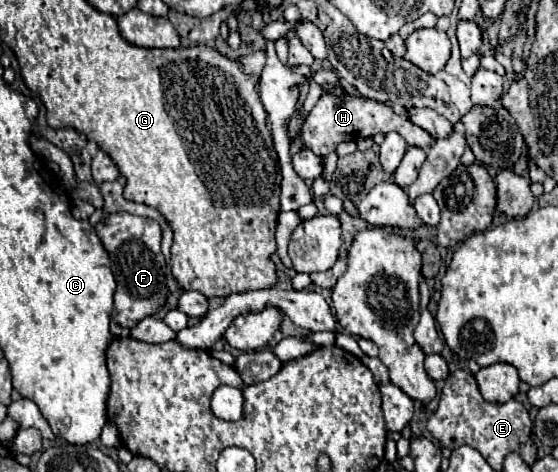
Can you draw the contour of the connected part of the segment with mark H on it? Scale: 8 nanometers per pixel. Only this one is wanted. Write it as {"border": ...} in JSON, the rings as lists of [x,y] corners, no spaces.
{"border":[[[333,88],[329,92],[321,94],[319,102],[313,106],[307,120],[303,122],[303,144],[305,144],[305,148],[313,150],[315,154],[327,156],[329,152],[333,152],[337,148],[337,144],[341,144],[345,140],[357,140],[357,136],[369,138],[375,134],[387,134],[391,130],[401,134],[405,138],[405,142],[411,146],[427,148],[435,142],[435,138],[431,138],[425,130],[421,130],[409,118],[395,114],[387,104],[375,102],[369,98],[361,98],[361,96],[353,96],[345,88]]]}

